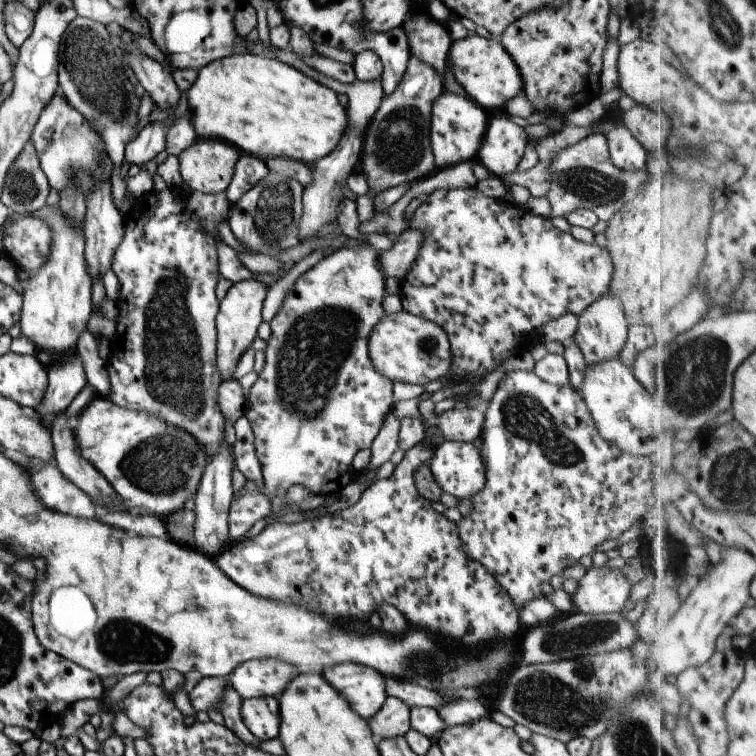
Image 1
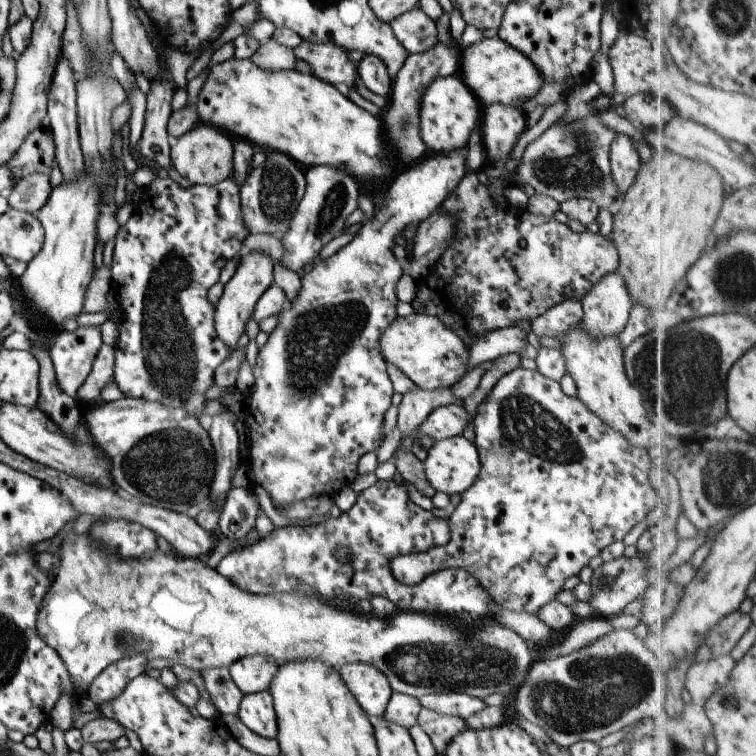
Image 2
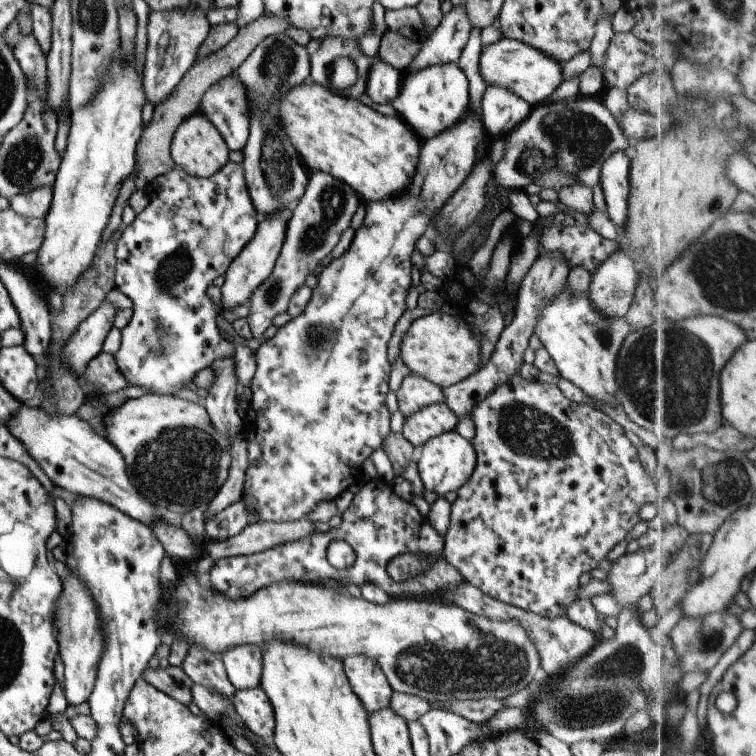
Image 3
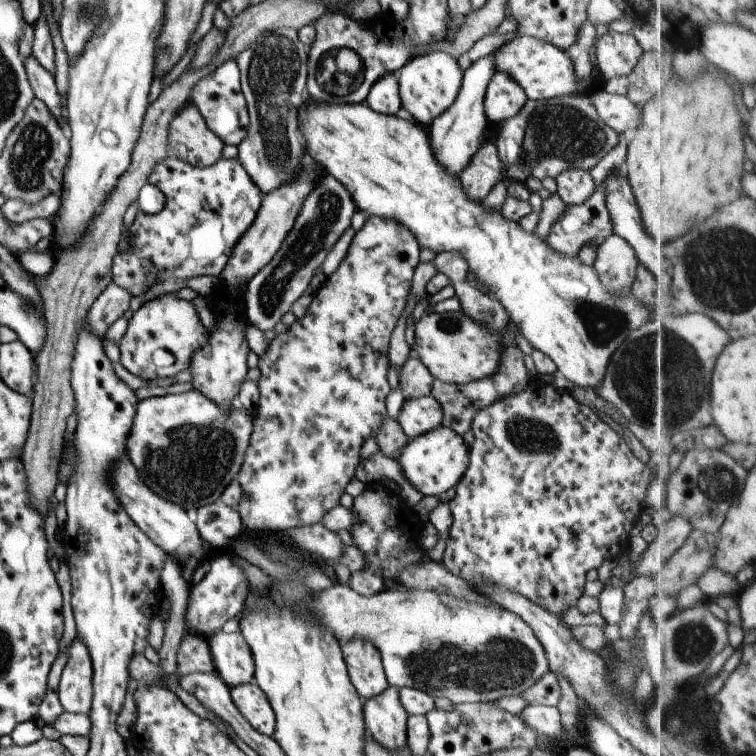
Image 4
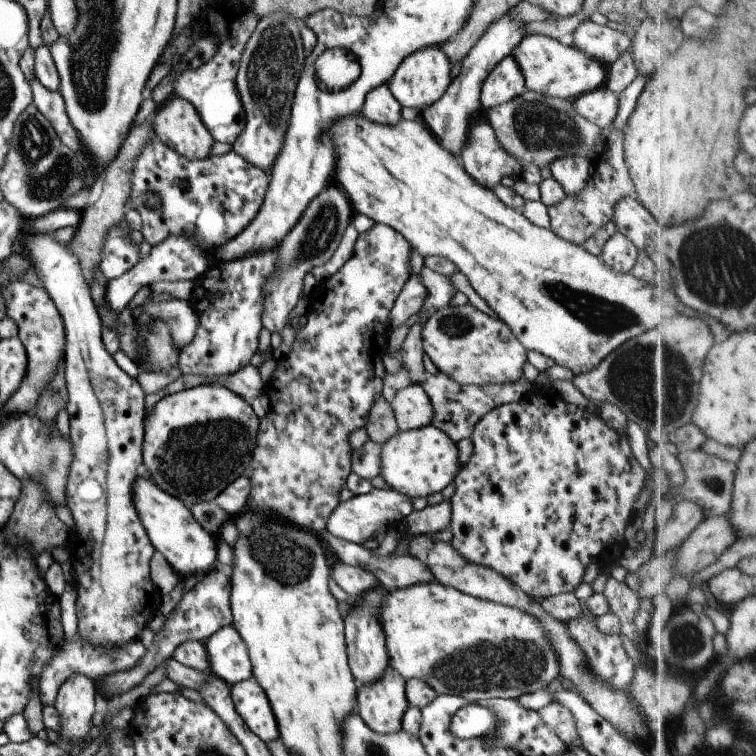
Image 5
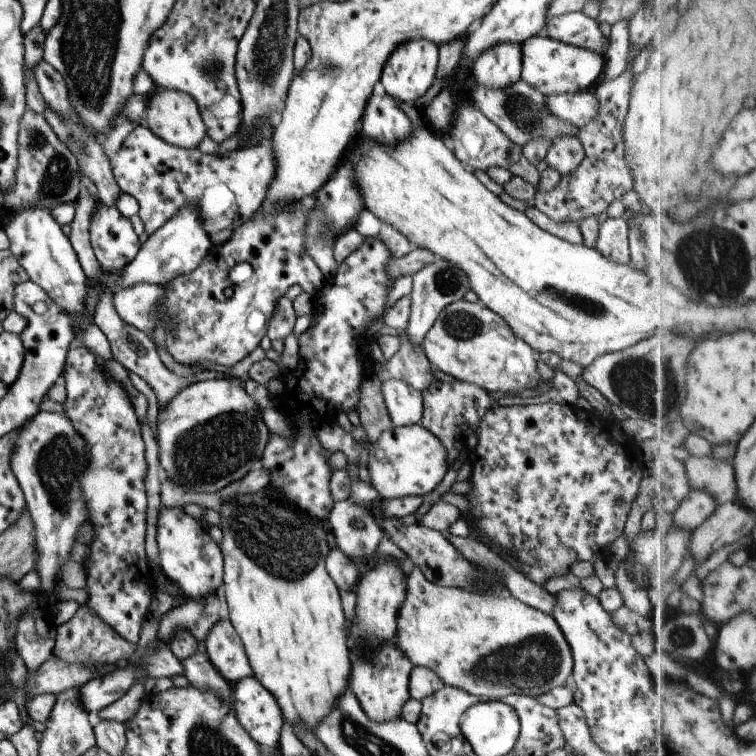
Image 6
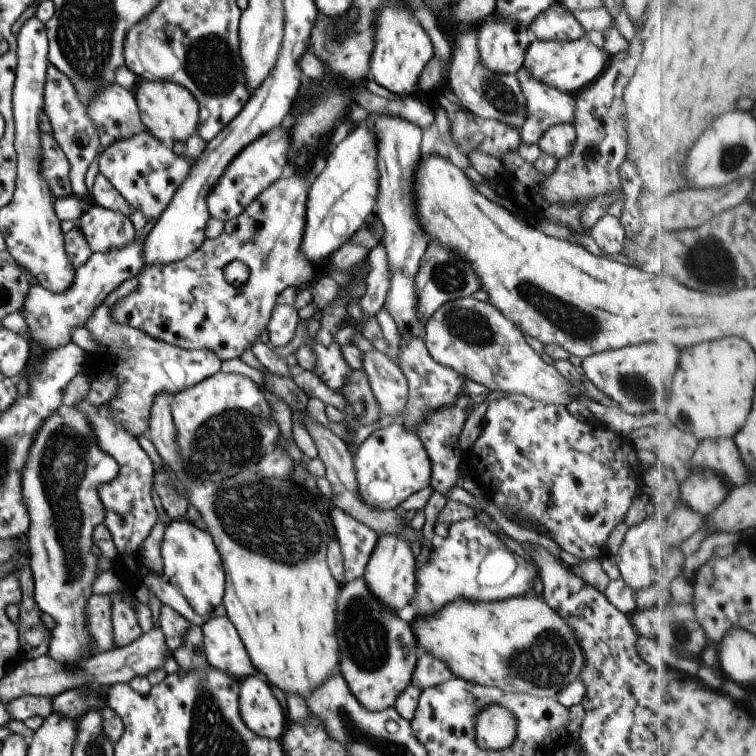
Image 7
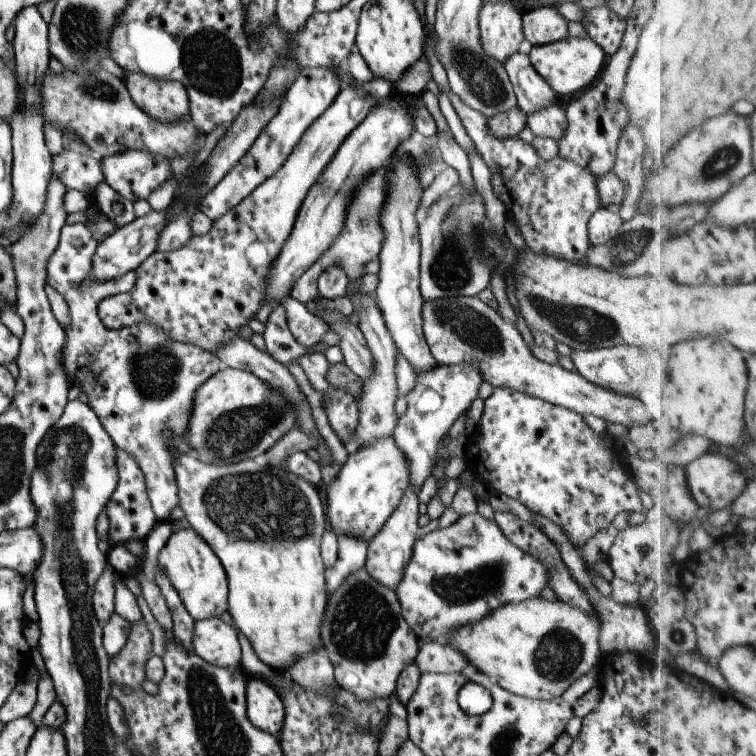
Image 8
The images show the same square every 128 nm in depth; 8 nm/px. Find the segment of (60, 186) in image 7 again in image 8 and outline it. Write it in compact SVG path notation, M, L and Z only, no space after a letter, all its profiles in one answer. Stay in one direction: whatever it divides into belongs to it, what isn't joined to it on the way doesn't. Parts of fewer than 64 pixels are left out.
M63 148L58 155L51 156L51 160L52 176L66 189L91 194L95 185L104 181L99 159L94 155L82 155Z

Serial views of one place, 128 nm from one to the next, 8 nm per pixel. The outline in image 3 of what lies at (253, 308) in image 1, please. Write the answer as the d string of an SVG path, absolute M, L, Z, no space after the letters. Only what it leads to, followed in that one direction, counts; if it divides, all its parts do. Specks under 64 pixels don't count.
M269 214L258 222L258 228L255 228L253 237L242 251L231 260L231 264L227 266L226 273L223 274L223 285L220 287L220 305L222 310L231 310L237 304L245 304L249 300L249 296L253 294L253 290L271 274L275 260L279 255L283 238L285 238L285 225L287 220L281 220L281 214Z

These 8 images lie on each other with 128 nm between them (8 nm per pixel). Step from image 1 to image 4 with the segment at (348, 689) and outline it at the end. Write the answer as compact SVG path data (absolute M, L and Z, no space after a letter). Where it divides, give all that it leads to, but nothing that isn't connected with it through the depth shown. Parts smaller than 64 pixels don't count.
M363 639L345 641L340 649L347 676L359 698L366 701L378 697L388 687L378 650Z

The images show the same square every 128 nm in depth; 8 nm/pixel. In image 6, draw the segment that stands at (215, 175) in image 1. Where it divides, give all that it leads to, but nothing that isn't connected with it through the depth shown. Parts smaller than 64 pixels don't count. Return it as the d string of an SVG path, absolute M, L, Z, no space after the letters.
M156 88L144 110L144 125L164 143L182 148L194 149L206 135L206 128L200 117L196 102L184 92Z

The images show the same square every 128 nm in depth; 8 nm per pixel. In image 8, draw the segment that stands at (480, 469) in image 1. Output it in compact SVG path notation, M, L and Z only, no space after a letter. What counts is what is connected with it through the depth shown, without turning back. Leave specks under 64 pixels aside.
M392 434L371 441L369 444L350 449L347 459L342 464L335 480L326 487L327 513L325 513L325 516L328 517L329 524L331 524L331 532L333 534L361 537L364 542L368 542L395 510L403 496L403 491L409 484L408 460L405 458L403 451L395 444Z

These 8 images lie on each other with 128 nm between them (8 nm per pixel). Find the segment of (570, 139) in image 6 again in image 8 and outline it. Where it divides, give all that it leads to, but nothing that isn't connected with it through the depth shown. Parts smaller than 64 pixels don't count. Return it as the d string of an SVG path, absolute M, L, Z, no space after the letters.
M557 104L538 110L526 118L526 126L533 137L548 138L557 142L564 135L567 119Z

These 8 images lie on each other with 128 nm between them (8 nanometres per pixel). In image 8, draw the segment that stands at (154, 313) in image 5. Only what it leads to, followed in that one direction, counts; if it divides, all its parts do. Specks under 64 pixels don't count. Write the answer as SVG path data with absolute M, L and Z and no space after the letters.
M73 223L72 225L63 225L61 227L58 241L53 251L53 254L47 259L45 270L46 270L46 283L52 286L66 302L68 313L69 313L69 328L63 329L66 336L66 345L62 350L62 361L64 362L64 371L66 372L66 377L70 382L70 385L75 385L79 387L82 392L85 392L87 398L89 398L89 406L91 410L98 416L98 421L103 427L103 430L107 431L109 438L113 441L115 447L119 447L121 450L127 451L129 454L133 455L133 458L137 461L140 466L144 476L144 483L146 486L146 493L153 509L154 515L158 521L169 520L168 514L178 505L178 494L176 487L176 480L174 475L174 470L172 467L172 460L179 453L192 454L192 449L190 444L187 444L186 435L184 430L186 429L186 424L188 418L190 417L191 410L191 397L194 395L195 389L201 386L208 378L211 378L213 374L217 371L223 369L223 364L219 360L217 354L212 352L207 352L202 348L195 345L188 345L185 343L178 343L177 341L171 340L163 331L156 329L153 325L147 325L146 323L131 325L130 327L121 327L118 329L108 329L103 326L103 323L99 320L98 314L96 313L97 305L99 301L106 299L107 297L116 295L117 293L129 292L135 284L134 271L128 272L123 276L116 279L111 279L105 281L104 283L95 282L88 276L88 270L91 266L91 259L96 252L96 240L91 236L91 233L87 230L87 227L83 223Z

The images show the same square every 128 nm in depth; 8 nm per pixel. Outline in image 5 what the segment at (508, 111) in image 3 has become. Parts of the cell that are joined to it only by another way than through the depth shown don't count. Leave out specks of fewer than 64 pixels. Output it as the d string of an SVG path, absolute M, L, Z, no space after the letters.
M510 54L496 64L481 87L480 106L483 110L509 102L525 90L523 77L518 70Z

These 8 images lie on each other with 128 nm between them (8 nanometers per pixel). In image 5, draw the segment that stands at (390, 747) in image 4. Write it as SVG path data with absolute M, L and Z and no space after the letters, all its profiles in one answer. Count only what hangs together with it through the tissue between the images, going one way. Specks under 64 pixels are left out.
M387 666L377 681L357 687L354 710L373 732L386 735L401 730L401 719L408 707L404 682Z

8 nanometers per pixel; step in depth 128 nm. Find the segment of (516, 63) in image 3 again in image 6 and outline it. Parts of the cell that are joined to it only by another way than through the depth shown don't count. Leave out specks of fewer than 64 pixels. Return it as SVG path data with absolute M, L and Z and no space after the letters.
M537 34L520 44L520 80L542 95L573 94L593 89L602 78L603 55Z

